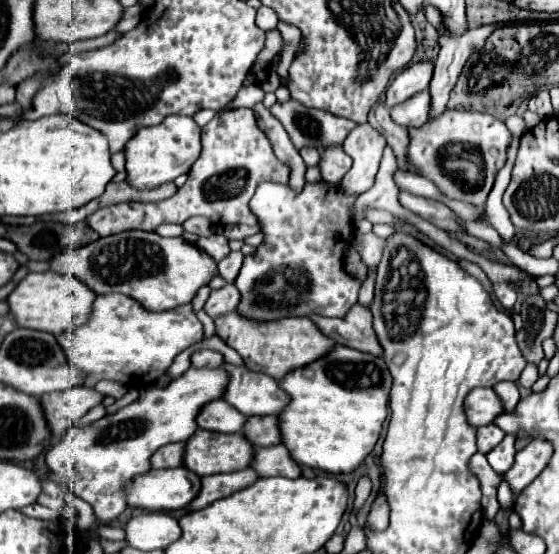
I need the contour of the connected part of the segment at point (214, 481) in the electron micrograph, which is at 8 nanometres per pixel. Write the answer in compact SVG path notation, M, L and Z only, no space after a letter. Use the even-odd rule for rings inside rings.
M251 468L237 470L237 472L231 472L231 474L213 474L213 476L201 478L199 496L195 496L187 504L187 510L199 510L203 506L209 506L215 500L221 500L221 498L225 498L225 496L229 496L237 490L251 486L257 478L259 476Z

